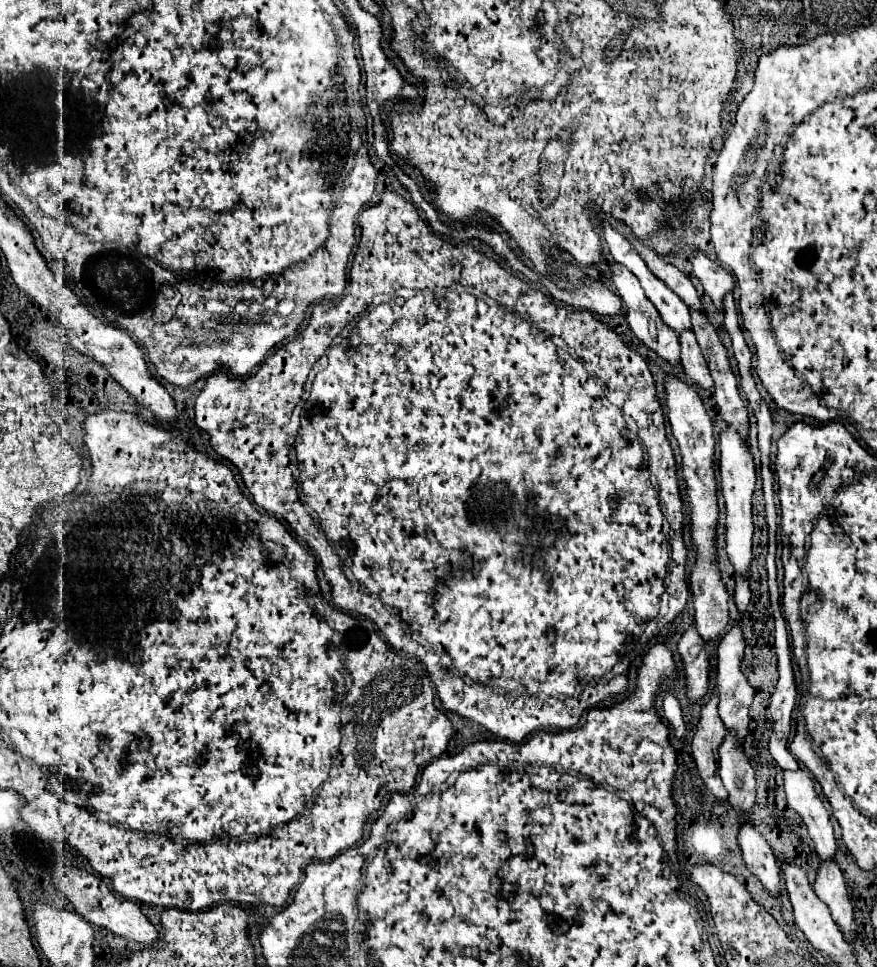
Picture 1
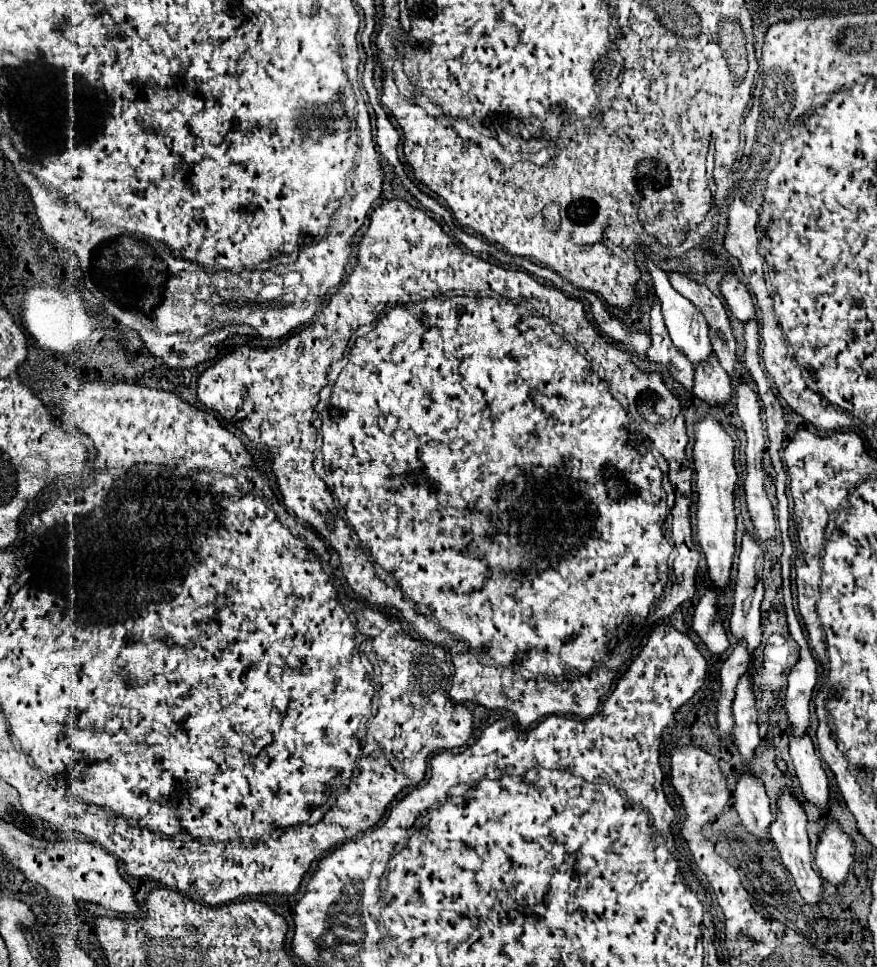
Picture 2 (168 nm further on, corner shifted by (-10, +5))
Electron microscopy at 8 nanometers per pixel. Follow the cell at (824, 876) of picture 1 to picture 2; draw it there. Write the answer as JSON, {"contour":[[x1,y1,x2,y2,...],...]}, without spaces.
{"contour":[[833,821,819,835,815,863,823,881,831,885,841,885,847,881,849,867,853,863,855,845,847,833]]}

